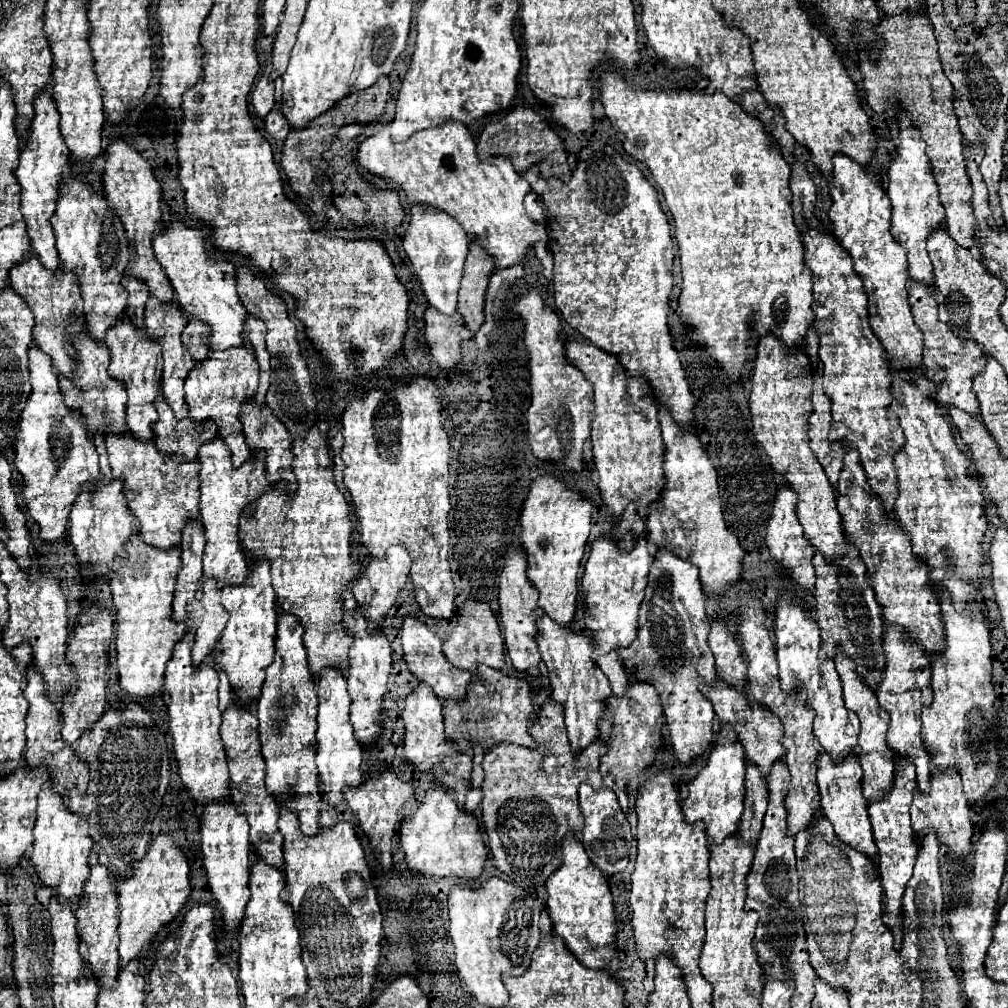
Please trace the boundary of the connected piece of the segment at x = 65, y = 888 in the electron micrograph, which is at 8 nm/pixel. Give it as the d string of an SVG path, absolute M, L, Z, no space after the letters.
M46 783L42 787L42 793L38 795L38 819L36 819L36 827L34 827L34 847L32 847L32 865L36 869L36 875L40 879L40 883L44 887L50 887L52 889L52 895L62 903L62 905L72 905L74 909L80 907L82 897L84 897L84 883L86 879L90 877L90 865L88 865L88 857L92 853L92 845L94 841L90 839L88 835L88 823L84 817L76 815L76 813L70 813L66 807L64 807L64 799L58 797L52 789L50 789L50 783Z

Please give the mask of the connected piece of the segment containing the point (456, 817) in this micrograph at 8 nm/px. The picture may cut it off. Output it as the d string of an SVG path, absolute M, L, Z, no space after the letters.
M436 781L434 789L426 791L416 813L404 821L400 829L400 845L406 855L408 869L434 881L444 877L460 877L468 881L478 879L488 855L476 817L460 811L452 793Z

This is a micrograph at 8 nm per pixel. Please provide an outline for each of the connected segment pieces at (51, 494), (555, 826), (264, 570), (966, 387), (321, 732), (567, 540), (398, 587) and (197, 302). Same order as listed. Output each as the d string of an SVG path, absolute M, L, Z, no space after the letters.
M36 345L30 349L30 383L32 393L18 425L14 465L24 477L22 495L28 513L40 525L40 539L54 543L66 537L70 527L68 515L82 485L94 483L100 477L98 453L86 433L82 415L66 409L58 389L58 377L54 377L54 369L50 369L50 359L44 353L38 353Z
M550 701L544 705L540 717L530 727L530 735L538 743L536 749L522 749L512 747L506 751L506 745L498 745L498 749L492 749L484 755L484 783L482 783L482 825L488 835L488 849L492 853L492 863L498 871L506 873L510 881L514 881L516 887L528 889L528 887L544 887L546 879L558 869L562 863L562 841L568 833L574 833L580 837L582 829L582 813L578 809L578 787L580 783L588 781L594 789L602 789L602 775L598 771L600 757L606 753L604 741L594 741L588 749L584 749L578 757L570 751L570 743L566 737L564 721L562 721L562 705Z
M266 559L256 561L250 567L248 579L238 587L232 587L232 585L222 587L220 597L230 619L222 633L218 667L228 675L230 685L234 693L238 695L238 701L246 707L260 697L266 669L274 661L278 611L276 611L276 601L274 601L276 597L274 597L272 581L270 581L270 563Z
M910 283L910 307L912 307L912 315L914 315L914 323L916 327L922 331L924 335L924 369L926 369L926 377L934 379L934 375L940 369L946 369L946 377L938 383L938 391L936 391L936 403L940 407L958 407L974 417L978 417L978 399L972 391L972 379L984 371L986 367L986 359L982 357L982 349L978 349L978 345L974 343L966 343L962 345L958 341L958 337L952 337L950 327L942 325L938 321L938 303L934 301L934 289L926 287L922 283Z
M324 669L322 679L316 683L318 687L318 731L316 731L316 767L320 791L326 795L330 805L340 805L344 799L344 787L358 787L362 783L362 775L370 771L368 755L354 739L354 731L348 719L350 697L346 691L346 677L338 669Z
M544 475L532 483L520 515L520 545L528 559L528 581L540 593L538 607L542 607L544 613L562 627L574 621L578 597L578 569L592 527L590 513L590 501L582 499L580 493L570 489L564 481Z
M394 545L388 549L386 559L382 559L382 561L372 559L368 563L366 571L362 571L360 577L352 583L352 593L354 593L354 599L358 601L358 609L366 615L372 629L378 629L382 625L382 621L386 619L388 611L396 605L396 599L410 577L410 565L412 565L412 561L406 555L406 549L400 549L398 545Z
M174 219L174 221L170 221L168 229L164 229L160 235L154 237L152 249L154 249L158 263L164 269L170 285L172 285L172 289L178 295L178 303L180 303L184 317L188 321L198 319L198 321L210 325L210 339L208 339L210 351L224 351L228 347L242 347L246 343L246 339L242 337L244 323L246 323L246 309L236 293L236 267L228 261L214 261L212 257L208 257L208 251L206 251L208 241L206 241L202 229L190 229L182 221Z

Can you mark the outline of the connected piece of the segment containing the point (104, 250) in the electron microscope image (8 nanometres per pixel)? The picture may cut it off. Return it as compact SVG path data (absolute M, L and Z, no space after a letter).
M80 179L62 183L52 227L56 233L56 247L62 269L72 271L78 277L88 333L94 341L104 341L106 331L120 317L124 317L122 313L128 301L128 293L120 285L128 261L128 241L124 227L116 213L108 207L106 197L100 191L92 191L92 187Z

